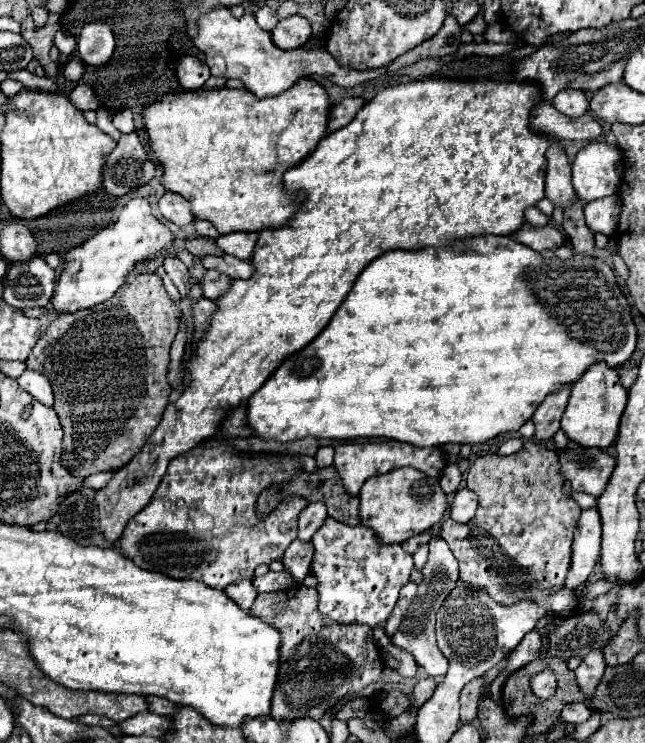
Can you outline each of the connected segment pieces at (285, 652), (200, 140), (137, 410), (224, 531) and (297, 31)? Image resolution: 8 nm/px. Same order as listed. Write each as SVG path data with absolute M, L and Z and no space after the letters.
M293 586L281 592L259 594L253 606L249 608L251 616L257 616L281 632L281 650L279 650L279 678L275 684L271 700L271 716L275 720L293 720L311 716L321 720L321 716L333 708L339 700L347 696L359 696L363 688L383 678L385 660L381 648L373 642L373 632L367 626L341 626L317 612L317 590L307 586Z
M301 78L297 84L293 84L289 90L285 90L283 94L279 96L271 96L271 98L253 98L251 92L247 90L227 90L227 88L221 88L221 90L207 90L207 92L201 92L201 94L195 94L195 92L185 92L181 96L167 96L163 98L161 102L155 102L153 106L149 106L145 110L145 128L149 132L149 142L151 142L151 150L155 152L157 160L163 164L165 168L165 174L161 178L165 190L169 192L175 192L175 194L181 194L183 198L187 198L191 202L191 210L193 210L193 216L199 218L199 220L209 220L217 230L219 234L231 234L231 232L261 232L265 228L279 228L283 224L289 222L289 218L301 208L303 204L303 198L291 194L285 190L285 184L283 184L283 174L297 166L299 162L303 162L313 150L315 146L319 144L319 140L323 136L327 136L327 122L329 122L329 112L331 112L331 102L329 102L329 96L327 96L327 90L311 80L311 78Z
M141 274L119 288L119 292L97 308L61 314L49 324L27 358L27 368L41 372L53 388L55 412L63 424L63 466L75 476L91 476L123 468L159 426L167 396L169 348L179 330L179 310L169 300L163 282L155 274Z
M207 440L183 456L171 460L165 478L161 480L153 500L145 510L135 514L119 538L121 554L131 558L139 568L161 572L177 580L199 580L211 588L223 590L237 578L253 578L259 564L281 560L285 548L297 538L297 516L307 506L301 496L285 498L267 516L257 514L257 498L263 488L275 482L285 482L299 472L297 458L281 460L245 460L225 440Z
M299 14L289 16L289 18L281 20L271 30L271 38L273 38L275 46L279 46L281 50L301 48L311 38L311 24L309 24L307 18L303 18Z

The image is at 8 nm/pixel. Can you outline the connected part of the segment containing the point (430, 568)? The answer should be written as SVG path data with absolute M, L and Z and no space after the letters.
M433 536L429 540L429 560L423 568L423 576L425 576L425 580L419 586L417 598L413 600L407 616L403 618L397 632L393 634L393 644L399 646L401 650L409 652L415 658L415 662L429 676L445 676L445 672L449 670L449 660L445 660L445 654L437 648L437 642L435 642L435 612L439 610L439 606L443 604L447 594L455 588L455 584L459 580L459 570L457 570L455 556L451 554L447 542L441 536Z

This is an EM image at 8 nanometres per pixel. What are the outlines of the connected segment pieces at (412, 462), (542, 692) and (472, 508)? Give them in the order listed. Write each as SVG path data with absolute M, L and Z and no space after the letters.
M393 440L363 442L363 444L345 442L345 444L339 444L335 448L333 466L337 468L337 472L341 476L341 482L345 484L345 490L351 496L357 496L367 478L377 476L377 474L385 474L389 470L403 468L403 466L411 466L411 468L417 468L417 470L425 472L427 476L439 478L441 470L445 468L445 460L443 460L443 452L439 448L419 448L419 446L411 446L411 444L405 444L405 442L393 442Z
M543 670L543 672L535 674L533 680L531 680L531 684L533 684L533 692L535 692L539 698L549 698L549 696L553 696L553 692L555 692L555 688L557 688L557 684L555 684L555 674L553 674L551 670Z
M461 488L457 490L455 494L455 500L451 504L451 510L449 510L449 516L455 520L455 522L469 522L477 512L477 494L471 492L469 488Z

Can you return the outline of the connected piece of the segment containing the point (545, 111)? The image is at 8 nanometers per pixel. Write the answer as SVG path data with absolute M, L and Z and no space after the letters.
M539 102L533 108L531 128L537 128L537 132L549 134L557 140L593 142L593 140L603 138L601 124L589 112L585 116L571 118L571 116L557 112L551 102Z

